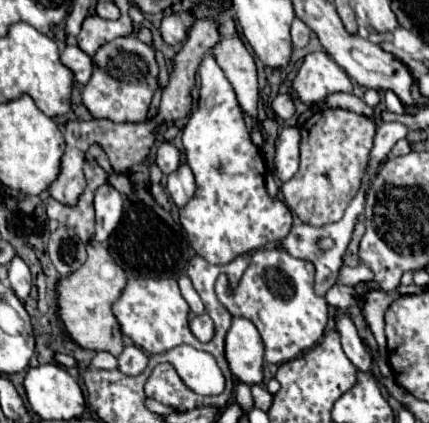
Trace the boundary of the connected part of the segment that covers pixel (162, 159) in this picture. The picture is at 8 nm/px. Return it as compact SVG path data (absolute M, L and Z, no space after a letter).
M164 141L158 147L156 163L158 163L158 167L162 169L164 175L170 175L170 173L174 173L178 169L178 165L180 165L180 151L176 149L176 145L172 141Z

